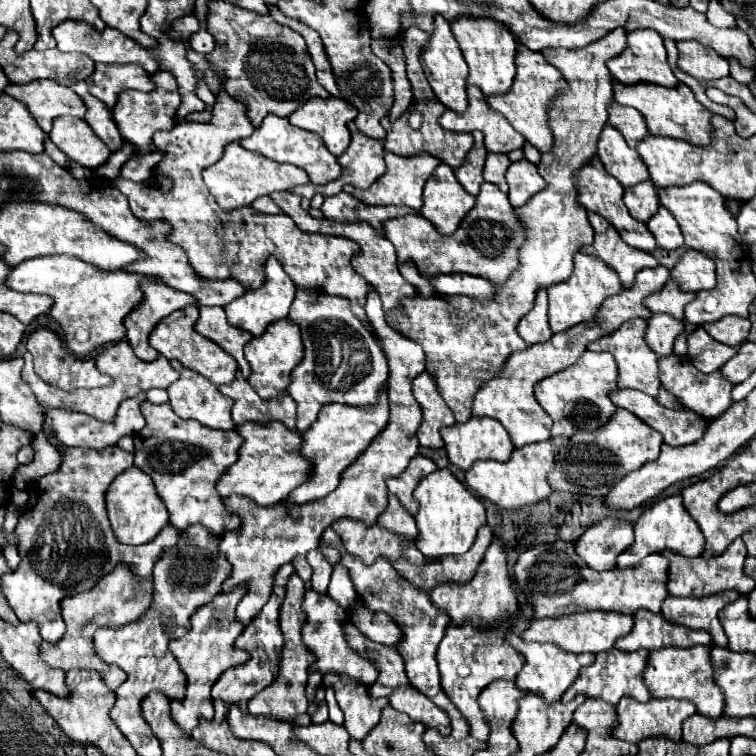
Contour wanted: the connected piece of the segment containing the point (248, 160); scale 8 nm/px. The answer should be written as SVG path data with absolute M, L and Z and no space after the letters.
M238 142L228 144L222 160L216 162L214 166L206 168L202 172L202 176L204 176L208 190L214 194L214 198L218 200L222 210L234 210L240 206L250 206L260 196L268 196L268 194L278 192L278 190L292 190L296 186L310 182L306 170L290 166L290 164L272 162L260 154L244 150Z

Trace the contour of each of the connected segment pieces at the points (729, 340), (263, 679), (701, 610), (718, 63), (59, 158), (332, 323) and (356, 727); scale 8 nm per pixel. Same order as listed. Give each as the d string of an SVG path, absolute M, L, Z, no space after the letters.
M726 316L714 324L704 324L704 330L726 346L740 346L750 332L750 320L742 316Z
M286 564L278 570L278 574L274 576L274 590L270 600L264 604L264 608L260 610L260 614L244 628L244 632L236 638L234 646L238 650L246 650L250 654L250 660L246 664L240 664L236 668L226 670L214 684L212 688L212 698L216 702L216 706L230 706L230 698L226 698L226 694L256 694L258 690L264 690L278 674L278 660L280 660L280 650L282 650L282 632L278 626L278 610L282 606L284 600L284 590L286 590L286 582L290 578L290 574L294 572L292 564Z
M726 590L726 594L714 594L714 598L674 598L668 596L662 604L662 616L670 622L682 624L692 630L706 630L712 634L712 644L724 648L726 634L718 620L718 612L734 602L740 594Z
M676 42L678 46L678 68L692 74L698 80L716 80L728 76L728 62L722 60L714 50L700 42Z
M46 138L46 142L44 142L44 146L46 146L44 152L46 152L46 154L48 154L48 156L58 164L58 166L62 166L62 168L68 166L68 158L66 158L66 154L62 154L62 152L60 152L60 150L58 150L58 148L48 140L48 138Z
M298 288L288 316L300 326L304 342L304 358L294 368L288 386L288 394L298 406L296 428L300 432L306 430L326 404L340 402L356 408L376 406L388 378L388 366L372 332L352 314L350 302L318 290Z
M326 674L324 688L332 688L340 710L344 712L344 728L350 738L362 740L380 720L380 710L388 704L386 698L370 698L366 686L340 674Z

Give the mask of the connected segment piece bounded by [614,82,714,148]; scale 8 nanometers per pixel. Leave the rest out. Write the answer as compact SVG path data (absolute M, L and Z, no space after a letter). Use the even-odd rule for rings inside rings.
M614 82L614 100L618 104L640 110L646 118L646 124L650 126L650 134L654 136L686 140L700 148L712 144L712 134L714 134L714 126L710 124L712 112L694 98L692 90L686 84L678 84L676 88L664 88L664 86L650 86L646 82L640 82L638 86L622 86Z

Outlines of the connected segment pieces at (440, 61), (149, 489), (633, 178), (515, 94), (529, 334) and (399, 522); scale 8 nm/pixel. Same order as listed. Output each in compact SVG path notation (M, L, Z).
M436 16L434 18L434 34L430 36L424 52L422 52L422 66L424 66L424 74L436 94L436 98L450 110L454 112L464 112L466 106L468 106L468 100L466 100L466 76L468 76L468 66L466 66L466 60L460 52L460 46L452 34L452 28L450 28L450 22L446 22L442 16Z
M134 466L114 478L106 492L106 506L114 536L118 538L118 542L128 546L138 546L154 540L154 536L168 524L168 512L154 490L152 478L148 478L142 470Z
M606 124L600 134L598 158L602 160L606 172L622 186L634 186L636 182L648 180L648 170L642 158L638 158L638 152L628 148L620 130L610 124Z
M518 46L518 54L516 54L516 78L512 88L502 94L502 96L490 96L488 104L492 110L500 112L512 126L514 130L518 130L538 152L550 152L552 144L554 144L554 136L552 136L552 128L550 128L550 102L564 94L568 90L566 80L560 76L560 72L548 64L544 60L544 56L540 52L532 52L526 46Z
M538 290L538 298L534 300L532 310L520 318L518 322L518 334L526 344L536 344L536 342L546 342L552 336L552 330L548 326L548 300L546 300L546 290Z
M388 494L388 508L382 514L382 518L378 518L378 524L394 534L402 534L406 538L416 538L418 530L414 524L414 518L400 506L398 498L394 494Z

